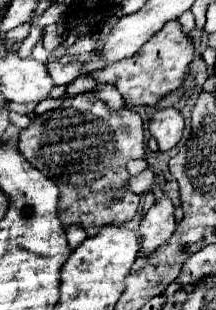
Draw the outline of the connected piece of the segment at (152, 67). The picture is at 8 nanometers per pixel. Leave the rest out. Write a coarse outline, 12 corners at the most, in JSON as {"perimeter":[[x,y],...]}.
{"perimeter":[[178,22],[102,72],[130,106],[156,106],[190,74]]}

